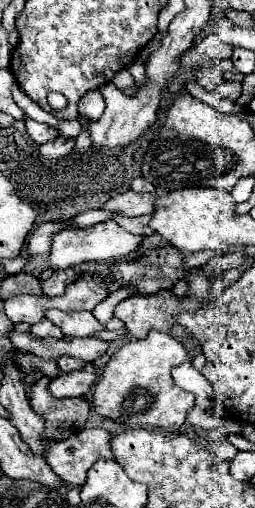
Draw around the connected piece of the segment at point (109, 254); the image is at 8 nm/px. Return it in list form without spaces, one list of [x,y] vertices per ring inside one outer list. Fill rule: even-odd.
[[[104,221],[88,229],[62,229],[52,235],[52,249],[46,257],[46,267],[52,271],[66,269],[70,265],[80,265],[84,261],[112,261],[118,257],[124,257],[138,249],[142,241],[142,235],[134,235],[114,221]]]

